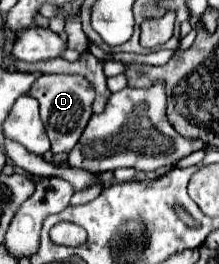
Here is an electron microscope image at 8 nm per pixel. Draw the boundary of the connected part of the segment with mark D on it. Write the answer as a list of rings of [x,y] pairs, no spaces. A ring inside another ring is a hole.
[[[41,75],[29,89],[29,95],[35,97],[41,105],[41,121],[45,125],[47,137],[51,141],[53,153],[69,153],[79,141],[91,113],[95,91],[87,79],[79,75]]]

